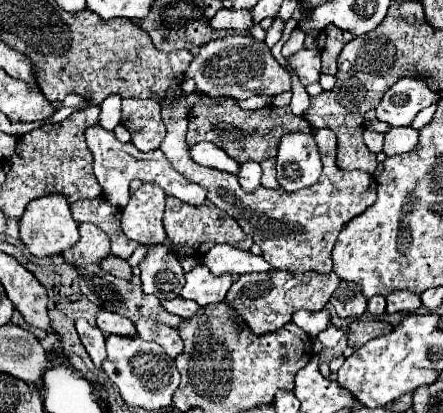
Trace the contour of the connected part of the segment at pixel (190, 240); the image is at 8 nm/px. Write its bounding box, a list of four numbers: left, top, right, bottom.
[163,197,253,259]

